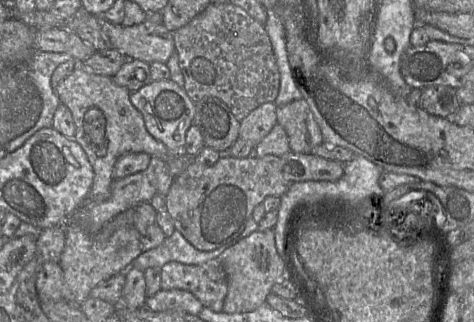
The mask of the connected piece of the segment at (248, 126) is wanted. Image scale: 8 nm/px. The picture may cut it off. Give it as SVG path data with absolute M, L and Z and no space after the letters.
M264 103L250 112L240 123L239 137L257 145L277 124L277 105Z

